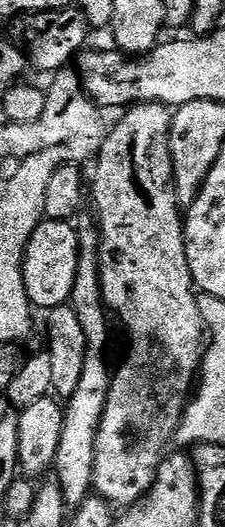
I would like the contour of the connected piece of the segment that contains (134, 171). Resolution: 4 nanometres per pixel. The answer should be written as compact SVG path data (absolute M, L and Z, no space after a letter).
M135 103L121 114L115 129L107 132L106 138L98 152L94 165L94 181L92 177L92 197L94 193L94 209L98 232L102 234L102 246L100 247L100 281L102 294L106 300L107 310L118 316L120 324L126 328L126 358L122 366L113 370L110 378L110 390L108 391L108 403L104 407L104 413L100 419L100 425L96 431L94 443L94 483L93 488L97 496L109 501L111 506L133 507L149 493L158 478L158 469L162 466L163 457L167 456L166 444L174 437L178 424L182 421L182 412L187 412L188 398L192 393L192 386L200 373L200 366L208 344L208 330L204 319L200 315L198 297L194 288L192 271L188 271L188 259L186 258L186 234L184 232L184 213L177 201L176 187L174 186L173 159L170 150L170 122L172 113L165 105L152 105L149 103Z

